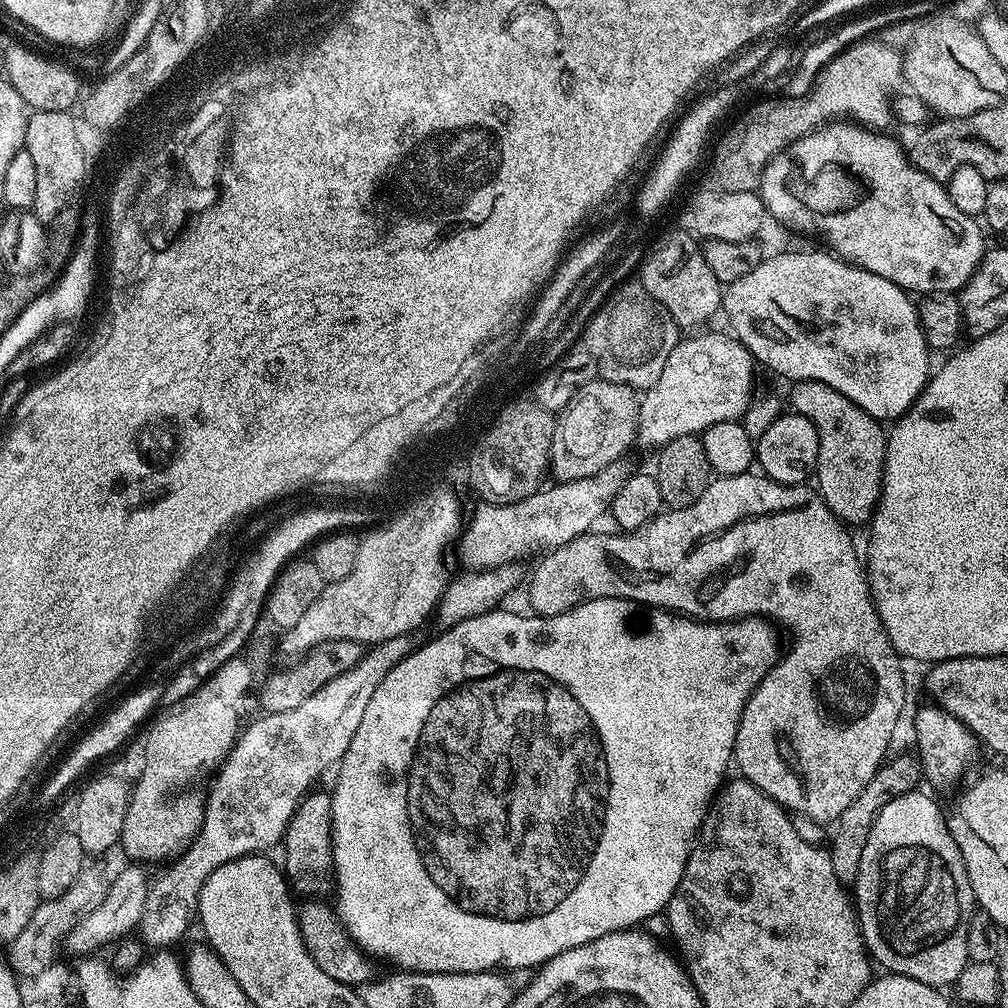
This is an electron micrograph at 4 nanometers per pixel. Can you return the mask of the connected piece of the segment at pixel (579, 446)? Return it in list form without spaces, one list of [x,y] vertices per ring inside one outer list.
[[[594,379],[591,380],[586,386],[582,386],[582,390],[578,390],[578,394],[573,400],[568,404],[568,407],[564,409],[563,412],[559,413],[556,422],[556,433],[554,434],[554,442],[552,443],[552,462],[551,469],[553,475],[556,477],[557,481],[562,480],[577,480],[578,478],[590,478],[594,474],[598,474],[598,470],[602,470],[602,466],[610,466],[610,462],[621,459],[625,455],[624,451],[631,446],[632,443],[637,443],[638,433],[640,431],[640,404],[641,397],[638,395],[637,389],[631,388],[630,385],[620,385],[614,382]]]

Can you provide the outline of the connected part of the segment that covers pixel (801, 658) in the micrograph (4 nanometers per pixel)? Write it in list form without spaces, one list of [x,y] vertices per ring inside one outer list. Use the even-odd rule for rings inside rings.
[[[751,471],[737,476],[721,476],[713,479],[706,494],[694,502],[694,506],[661,510],[644,528],[635,528],[632,532],[611,530],[600,532],[593,530],[583,536],[566,542],[560,548],[553,548],[548,557],[532,572],[532,581],[528,584],[528,600],[532,603],[531,611],[538,616],[557,616],[566,610],[576,608],[585,600],[598,598],[618,598],[619,600],[635,600],[637,604],[646,604],[654,608],[671,610],[677,614],[699,618],[705,622],[734,620],[745,616],[771,618],[773,621],[789,624],[796,628],[796,642],[792,650],[772,667],[762,678],[756,693],[748,699],[740,724],[736,728],[735,767],[740,767],[739,775],[748,780],[758,790],[762,790],[771,800],[776,800],[789,813],[805,816],[819,822],[835,822],[839,820],[842,810],[862,794],[866,782],[874,778],[874,774],[885,763],[889,755],[888,743],[896,732],[896,723],[900,720],[900,711],[904,708],[904,672],[900,669],[901,657],[897,655],[884,632],[884,624],[876,612],[872,602],[872,589],[866,575],[862,556],[856,553],[856,544],[852,541],[849,525],[840,520],[832,512],[813,487],[803,484],[779,484],[776,480],[763,474],[752,476]]]

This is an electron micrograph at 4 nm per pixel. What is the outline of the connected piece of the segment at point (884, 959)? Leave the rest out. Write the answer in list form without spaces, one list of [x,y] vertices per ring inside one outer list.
[[[920,791],[904,792],[894,797],[882,806],[878,818],[874,818],[870,838],[866,838],[866,847],[862,849],[862,862],[858,862],[854,911],[864,947],[869,957],[884,967],[881,969],[944,990],[954,985],[969,964],[966,934],[968,921],[978,905],[970,886],[966,862],[948,828],[946,812]]]

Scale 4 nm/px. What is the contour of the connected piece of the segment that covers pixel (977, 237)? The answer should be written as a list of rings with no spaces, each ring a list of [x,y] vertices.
[[[828,122],[793,141],[769,160],[760,175],[758,195],[765,213],[796,232],[825,240],[840,259],[894,282],[909,294],[959,293],[986,251],[981,225],[977,217],[962,214],[950,202],[947,187],[916,167],[898,141],[884,135],[888,134],[856,122]]]

